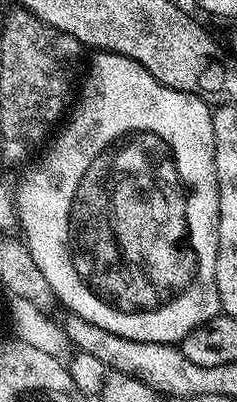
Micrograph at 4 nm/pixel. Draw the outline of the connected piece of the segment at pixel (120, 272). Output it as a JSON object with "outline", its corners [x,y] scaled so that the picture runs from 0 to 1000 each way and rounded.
{"outline":[[[401,127],[392,139],[397,152],[380,159],[363,211],[350,219],[342,211],[321,266],[291,281],[295,301],[287,289],[253,326],[173,381],[177,408],[152,410],[80,453],[76,473],[68,463],[76,552],[97,577],[89,585],[101,590],[110,617],[135,632],[135,652],[152,652],[152,662],[169,662],[169,672],[186,679],[186,692],[203,692],[203,711],[219,711],[241,754],[266,756],[266,769],[338,781],[338,791],[371,801],[405,801],[405,811],[430,813],[435,821],[506,831],[523,841],[557,841],[574,851],[751,856],[797,826],[827,821],[827,811],[878,801],[928,776],[911,711],[920,445],[903,410],[895,269],[810,234],[776,234],[759,224],[692,214],[658,194],[641,194],[641,184],[624,184],[624,174],[591,164],[591,154],[557,144],[523,144],[485,129],[418,127]]]}

